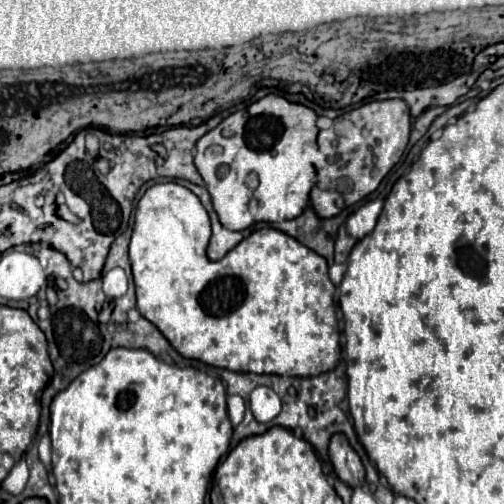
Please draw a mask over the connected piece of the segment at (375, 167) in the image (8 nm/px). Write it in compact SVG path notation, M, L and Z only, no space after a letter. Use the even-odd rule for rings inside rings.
M400 99L372 101L354 111L346 119L336 119L334 125L318 133L318 147L326 155L324 167L318 169L316 185L310 191L310 205L318 217L330 219L340 215L348 205L360 203L378 189L388 171L402 159L410 137L412 117Z

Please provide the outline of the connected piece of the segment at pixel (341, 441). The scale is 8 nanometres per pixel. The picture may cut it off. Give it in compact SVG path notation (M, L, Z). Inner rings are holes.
M336 435L330 441L330 461L334 465L334 471L340 481L344 481L348 487L358 489L366 481L366 473L362 467L360 457L350 447L348 439L344 435Z

